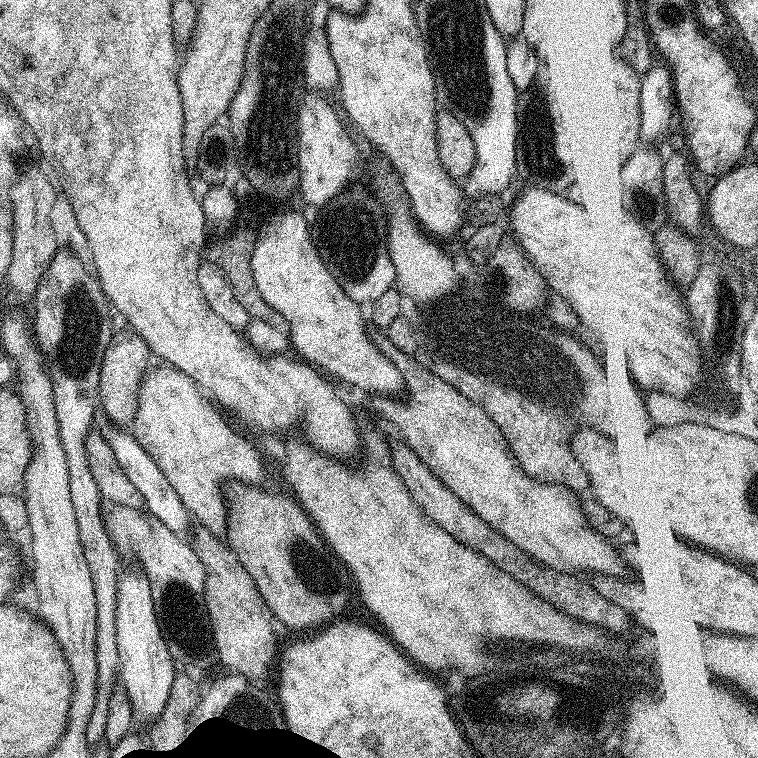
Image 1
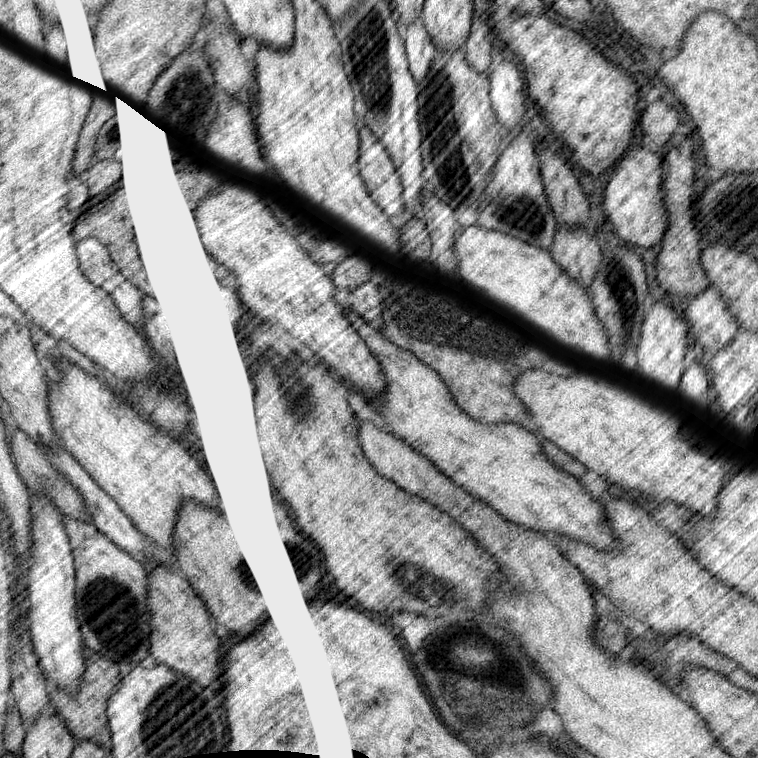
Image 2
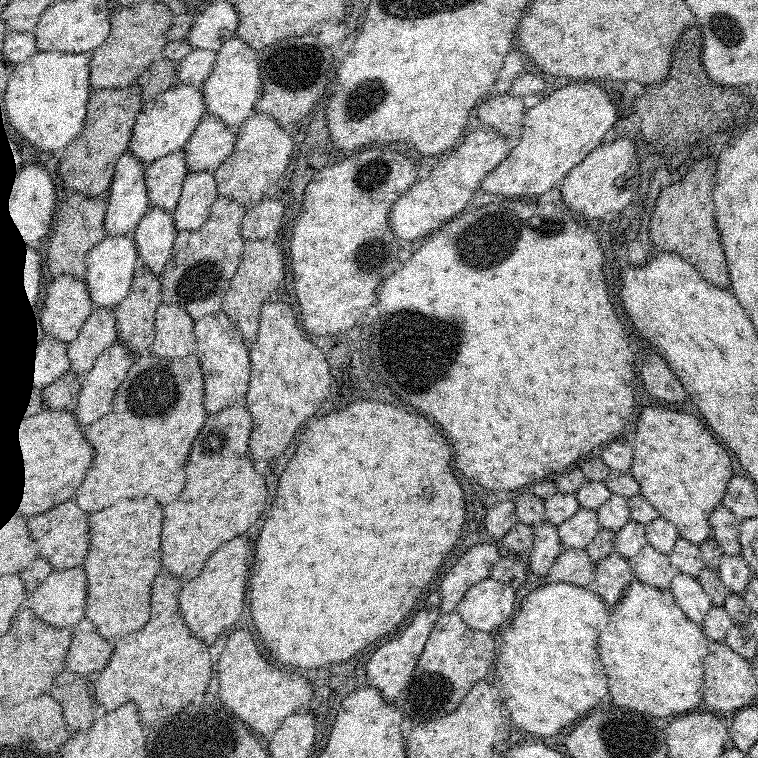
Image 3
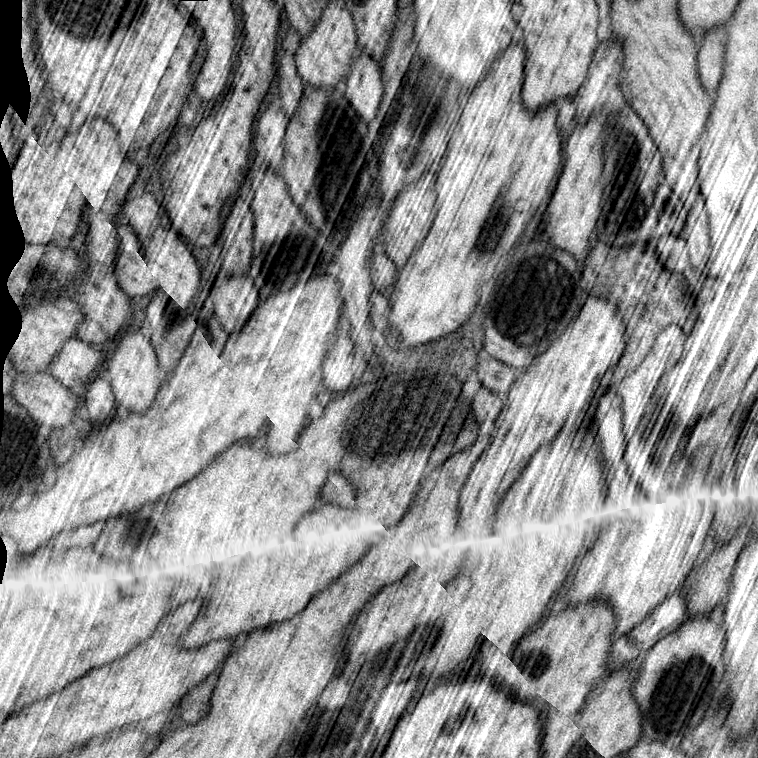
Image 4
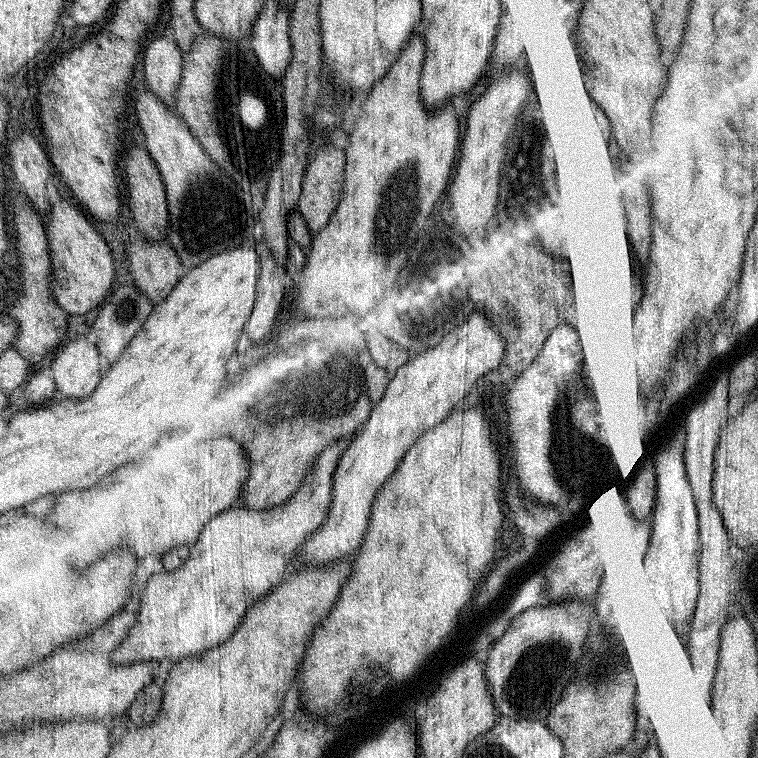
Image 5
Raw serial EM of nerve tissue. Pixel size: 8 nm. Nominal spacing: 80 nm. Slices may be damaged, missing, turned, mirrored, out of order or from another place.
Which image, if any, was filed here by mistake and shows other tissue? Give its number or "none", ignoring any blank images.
3

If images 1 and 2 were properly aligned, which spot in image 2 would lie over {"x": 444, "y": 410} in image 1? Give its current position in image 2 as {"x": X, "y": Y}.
{"x": 406, "y": 379}

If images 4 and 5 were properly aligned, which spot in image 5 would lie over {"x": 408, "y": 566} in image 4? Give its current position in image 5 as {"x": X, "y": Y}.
{"x": 333, "y": 600}

